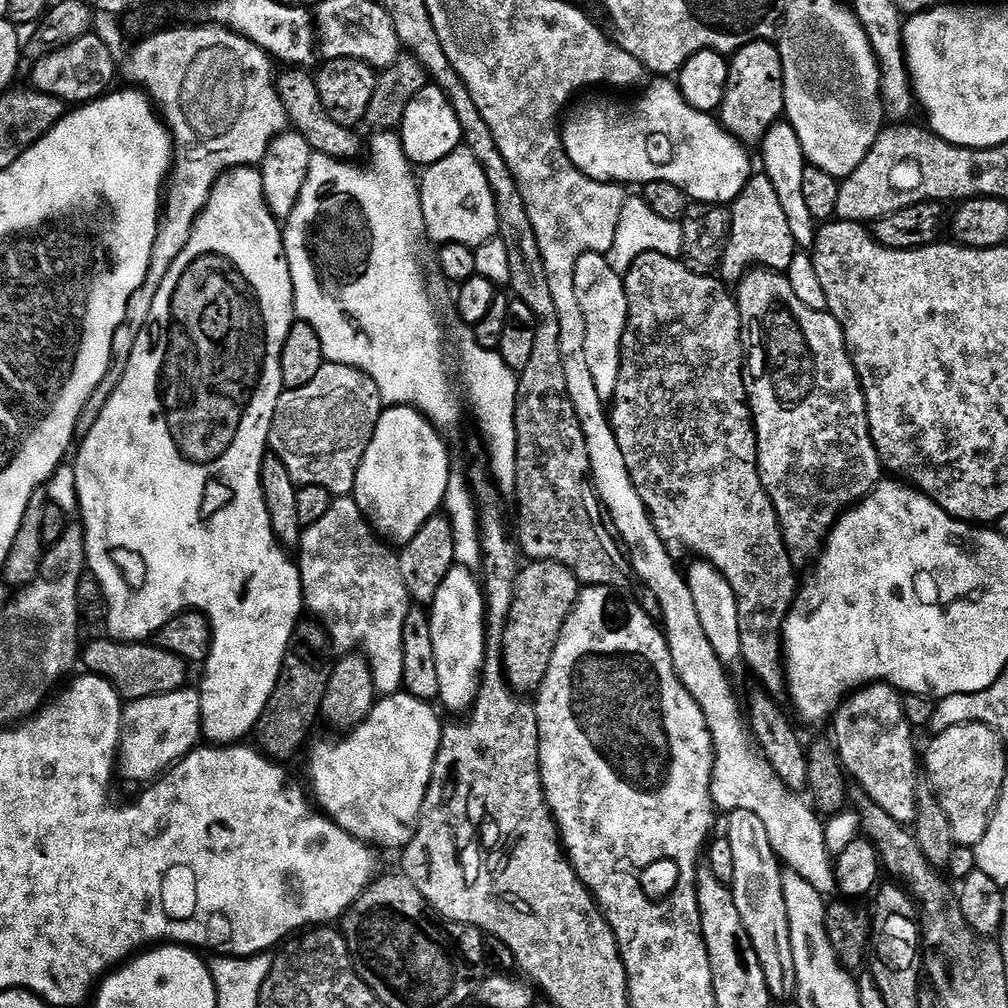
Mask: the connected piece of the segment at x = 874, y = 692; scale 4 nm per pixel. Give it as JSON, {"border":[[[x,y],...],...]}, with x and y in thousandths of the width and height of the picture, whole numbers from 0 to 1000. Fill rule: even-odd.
{"border":[[[880,677],[858,679],[830,701],[824,718],[829,729],[827,741],[838,767],[849,770],[850,776],[861,785],[858,787],[884,812],[905,819],[909,813],[911,742],[909,746],[905,739],[907,722],[897,707],[894,688]]]}

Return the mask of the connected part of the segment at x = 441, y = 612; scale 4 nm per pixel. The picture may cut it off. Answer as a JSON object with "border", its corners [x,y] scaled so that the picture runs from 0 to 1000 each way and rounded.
{"border":[[[449,562],[445,564],[425,605],[427,637],[435,674],[434,693],[442,703],[456,706],[452,708],[461,707],[471,697],[476,676],[474,666],[479,664],[478,653],[482,647],[482,603],[479,598],[473,598],[476,579],[473,572],[471,575],[465,567],[467,566],[460,562]]]}

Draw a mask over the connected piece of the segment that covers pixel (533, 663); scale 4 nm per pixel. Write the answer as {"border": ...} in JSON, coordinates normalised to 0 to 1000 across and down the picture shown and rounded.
{"border":[[[528,558],[525,563],[517,563],[512,572],[512,581],[508,585],[508,599],[502,608],[504,624],[500,627],[500,655],[498,666],[504,682],[513,688],[531,688],[540,675],[548,647],[552,643],[552,635],[560,624],[560,617],[567,606],[571,592],[575,590],[576,580],[567,567],[557,560],[547,558]]]}

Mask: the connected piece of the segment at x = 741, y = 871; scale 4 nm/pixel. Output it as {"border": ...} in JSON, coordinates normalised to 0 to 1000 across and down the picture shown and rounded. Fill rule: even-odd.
{"border":[[[729,805],[725,807],[727,817],[720,825],[720,831],[728,843],[729,904],[734,907],[734,916],[742,926],[746,940],[752,946],[762,983],[767,989],[783,987],[784,973],[787,971],[786,956],[783,952],[783,933],[781,903],[777,891],[775,875],[776,857],[766,845],[760,821],[746,807]],[[754,893],[754,897],[750,897]]]}

